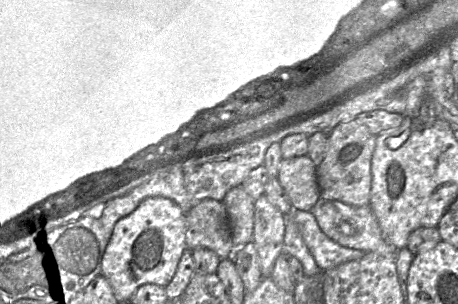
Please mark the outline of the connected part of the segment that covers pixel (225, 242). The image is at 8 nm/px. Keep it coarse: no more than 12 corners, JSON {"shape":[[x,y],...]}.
{"shape":[[201,200],[185,216],[187,249],[233,257],[223,201]]}

